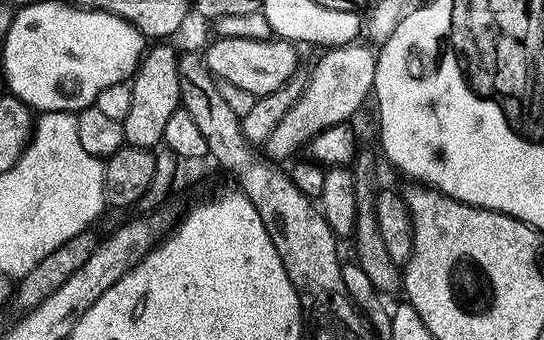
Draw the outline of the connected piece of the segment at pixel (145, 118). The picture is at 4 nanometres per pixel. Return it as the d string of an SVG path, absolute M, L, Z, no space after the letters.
M161 41L146 50L131 80L131 109L121 124L124 142L131 147L153 149L161 143L163 129L171 113L181 106L180 73L177 68L179 51Z

